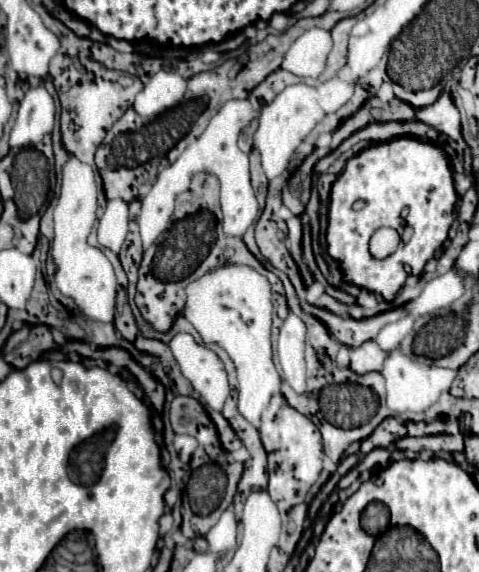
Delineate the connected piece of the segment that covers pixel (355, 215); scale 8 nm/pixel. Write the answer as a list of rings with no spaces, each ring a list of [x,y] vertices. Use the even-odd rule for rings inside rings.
[[[411,136],[373,144],[347,160],[331,188],[327,252],[341,264],[345,282],[381,294],[385,302],[391,302],[407,276],[421,274],[427,260],[441,250],[453,222],[455,202],[451,166],[441,148]],[[405,208],[407,214],[403,214]],[[381,226],[407,228],[409,240],[401,242],[389,258],[375,260],[369,256],[369,238]]]

